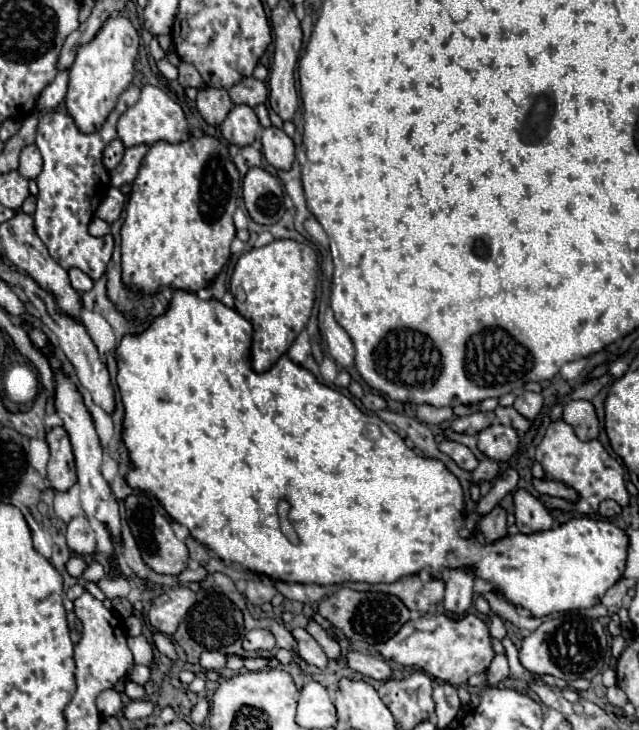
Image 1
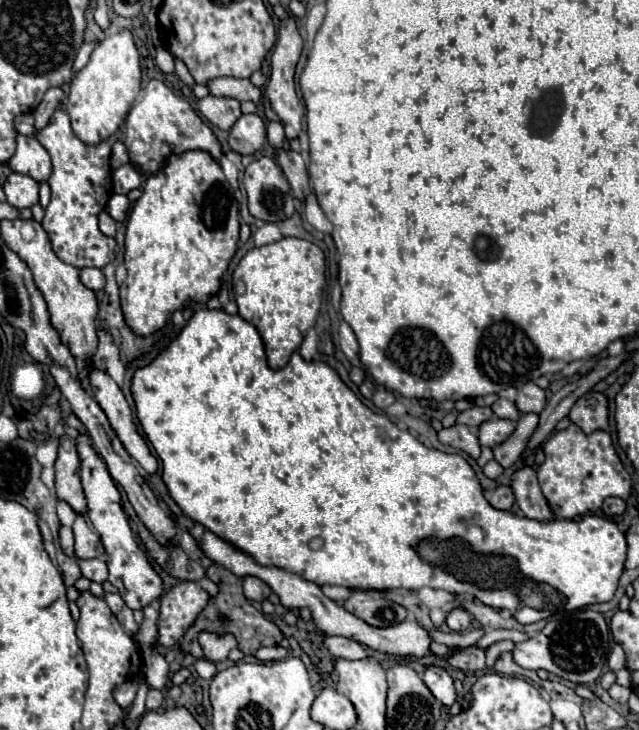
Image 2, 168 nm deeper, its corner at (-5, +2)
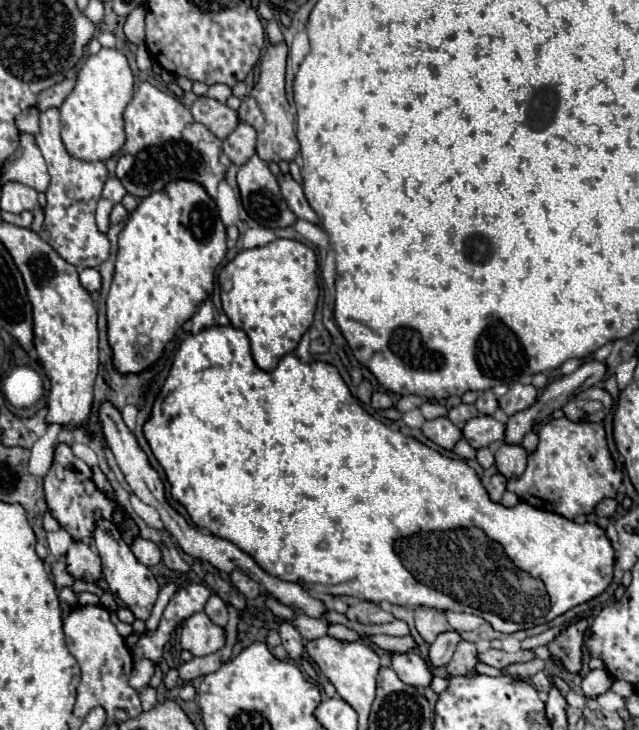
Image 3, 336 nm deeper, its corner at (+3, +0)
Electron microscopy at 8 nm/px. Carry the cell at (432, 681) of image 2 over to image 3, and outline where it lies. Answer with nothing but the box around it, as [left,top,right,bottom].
[390,652,434,688]

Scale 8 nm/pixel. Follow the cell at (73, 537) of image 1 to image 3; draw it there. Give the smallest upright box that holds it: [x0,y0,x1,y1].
[66,540,102,582]

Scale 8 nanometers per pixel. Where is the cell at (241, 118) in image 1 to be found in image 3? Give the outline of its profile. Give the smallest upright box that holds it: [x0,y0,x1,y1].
[222,122,256,166]

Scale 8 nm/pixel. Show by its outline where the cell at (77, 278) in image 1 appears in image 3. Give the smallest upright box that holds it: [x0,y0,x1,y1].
[80,268,102,292]

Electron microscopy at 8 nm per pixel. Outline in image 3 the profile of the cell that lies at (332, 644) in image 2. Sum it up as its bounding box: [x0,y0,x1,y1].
[294,614,328,642]

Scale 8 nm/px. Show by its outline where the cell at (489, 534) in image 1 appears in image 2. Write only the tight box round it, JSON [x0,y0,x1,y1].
[488,486,514,510]

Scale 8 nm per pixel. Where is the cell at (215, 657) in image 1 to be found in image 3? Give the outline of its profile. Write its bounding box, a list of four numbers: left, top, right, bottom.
[180,612,226,656]

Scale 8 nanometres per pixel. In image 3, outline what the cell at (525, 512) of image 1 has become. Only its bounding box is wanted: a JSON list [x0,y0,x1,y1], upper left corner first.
[496,444,528,480]

